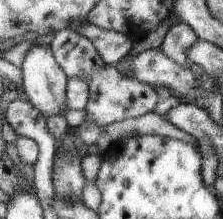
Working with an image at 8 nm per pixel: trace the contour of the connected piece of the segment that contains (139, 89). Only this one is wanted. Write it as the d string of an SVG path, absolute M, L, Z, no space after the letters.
M64 28L54 34L49 46L54 52L56 63L63 69L66 77L78 77L87 83L89 96L84 105L85 121L100 127L153 111L153 105L157 100L154 87L120 75L113 65L105 64L88 38Z

